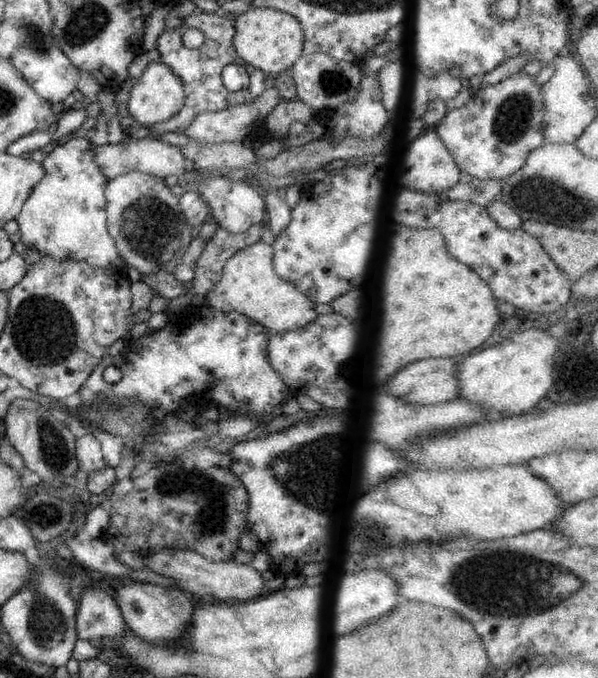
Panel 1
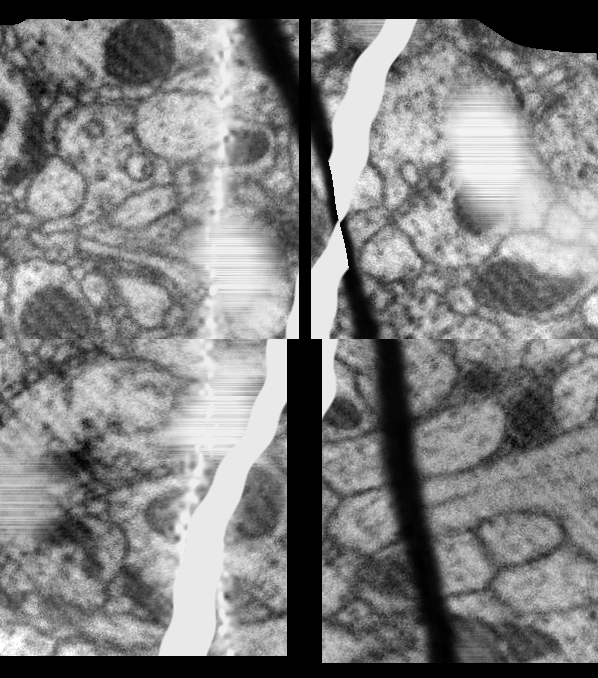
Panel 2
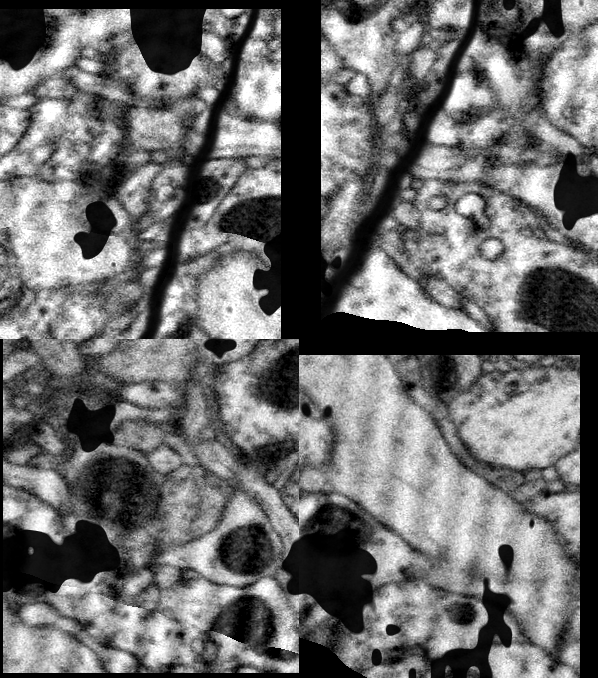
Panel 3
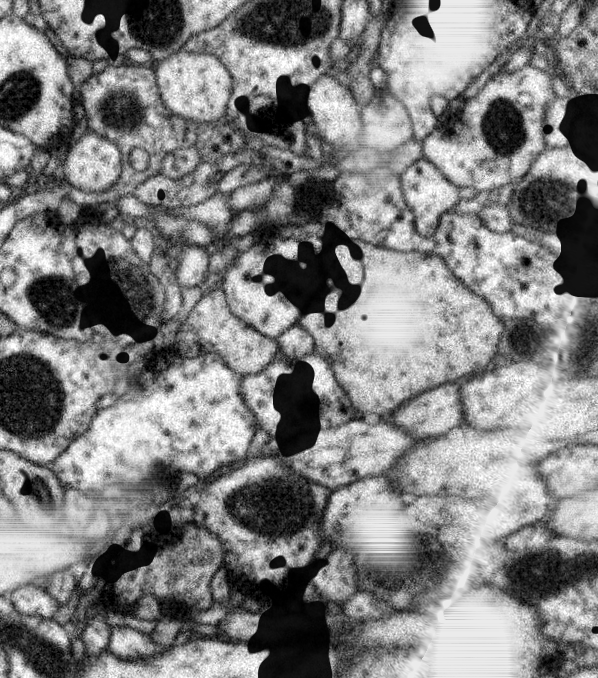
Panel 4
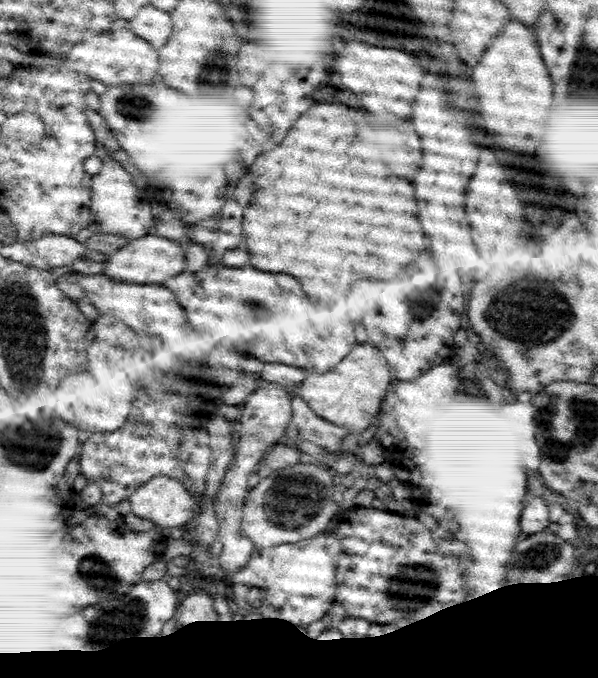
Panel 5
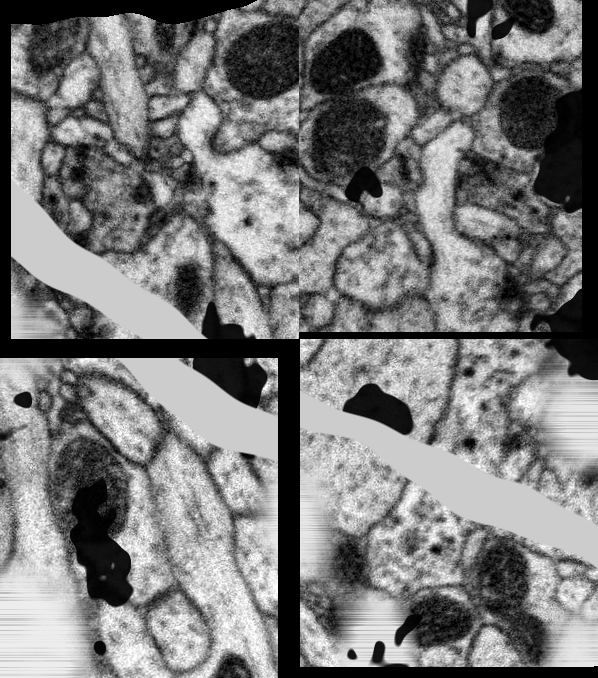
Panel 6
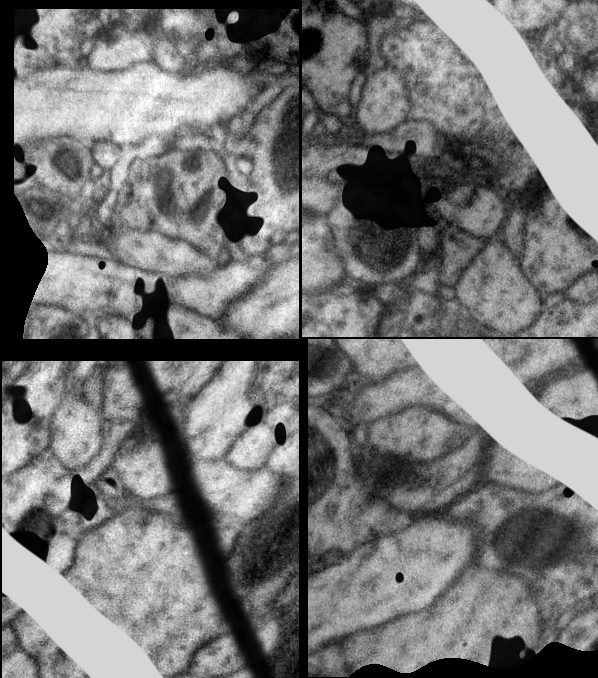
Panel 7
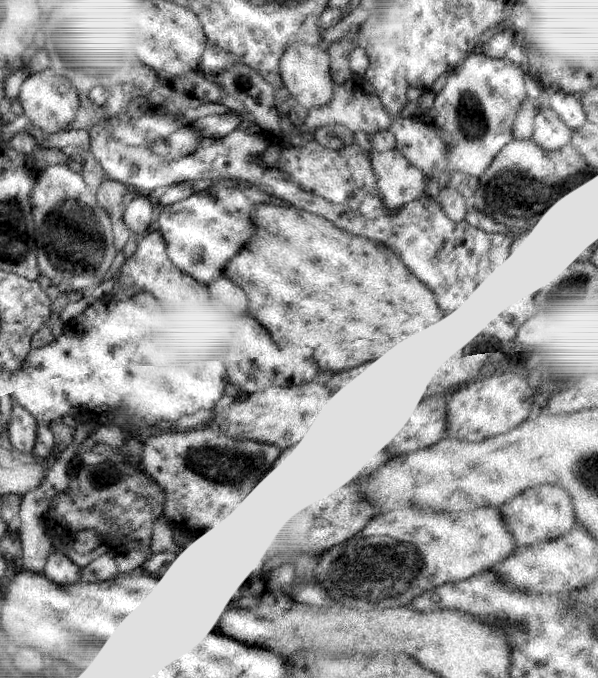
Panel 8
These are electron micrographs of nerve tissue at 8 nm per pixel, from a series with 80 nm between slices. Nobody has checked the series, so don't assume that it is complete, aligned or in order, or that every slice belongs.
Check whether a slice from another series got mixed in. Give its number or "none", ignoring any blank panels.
3

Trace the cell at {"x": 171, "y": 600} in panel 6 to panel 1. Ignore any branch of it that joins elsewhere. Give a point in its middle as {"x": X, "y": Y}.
{"x": 575, "y": 476}

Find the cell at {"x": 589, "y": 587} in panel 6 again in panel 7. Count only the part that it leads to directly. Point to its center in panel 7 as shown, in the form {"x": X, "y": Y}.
{"x": 250, "y": 450}

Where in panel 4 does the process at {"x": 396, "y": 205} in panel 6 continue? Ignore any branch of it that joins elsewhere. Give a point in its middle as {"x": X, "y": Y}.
{"x": 193, "y": 267}

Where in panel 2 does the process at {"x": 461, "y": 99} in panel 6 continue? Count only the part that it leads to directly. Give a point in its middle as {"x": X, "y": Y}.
{"x": 57, "y": 190}

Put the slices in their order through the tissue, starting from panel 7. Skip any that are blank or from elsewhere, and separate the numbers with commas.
7, 5, 1, 2, 4, 8, 6

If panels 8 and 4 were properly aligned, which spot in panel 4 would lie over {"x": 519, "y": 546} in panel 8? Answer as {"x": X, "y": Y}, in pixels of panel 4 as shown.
{"x": 548, "y": 506}

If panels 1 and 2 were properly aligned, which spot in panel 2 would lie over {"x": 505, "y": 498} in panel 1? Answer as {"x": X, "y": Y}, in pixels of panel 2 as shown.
{"x": 455, "y": 558}

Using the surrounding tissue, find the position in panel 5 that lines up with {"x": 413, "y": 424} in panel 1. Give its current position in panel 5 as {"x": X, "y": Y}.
{"x": 449, "y": 164}

